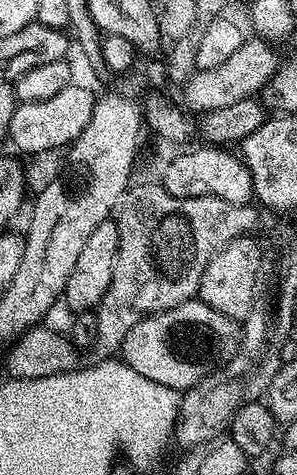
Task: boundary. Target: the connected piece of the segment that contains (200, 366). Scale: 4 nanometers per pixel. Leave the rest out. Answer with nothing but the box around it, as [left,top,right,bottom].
[121,299,240,391]

